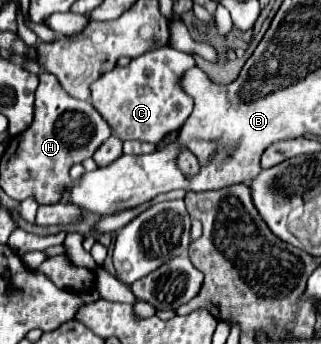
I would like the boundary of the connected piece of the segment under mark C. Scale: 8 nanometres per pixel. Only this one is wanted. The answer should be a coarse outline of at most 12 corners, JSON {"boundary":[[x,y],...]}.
{"boundary":[[171,45],[115,67],[91,103],[121,141],[161,145],[193,111]]}

